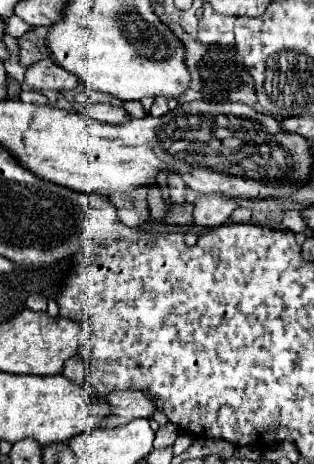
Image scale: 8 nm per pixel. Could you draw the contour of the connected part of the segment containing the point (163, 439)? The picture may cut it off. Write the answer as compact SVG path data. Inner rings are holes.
M168 422L168 424L164 424L164 426L158 428L158 432L156 432L156 440L154 440L154 446L156 446L156 448L172 446L174 440L176 440L178 436L180 436L178 426L176 426L174 422Z

